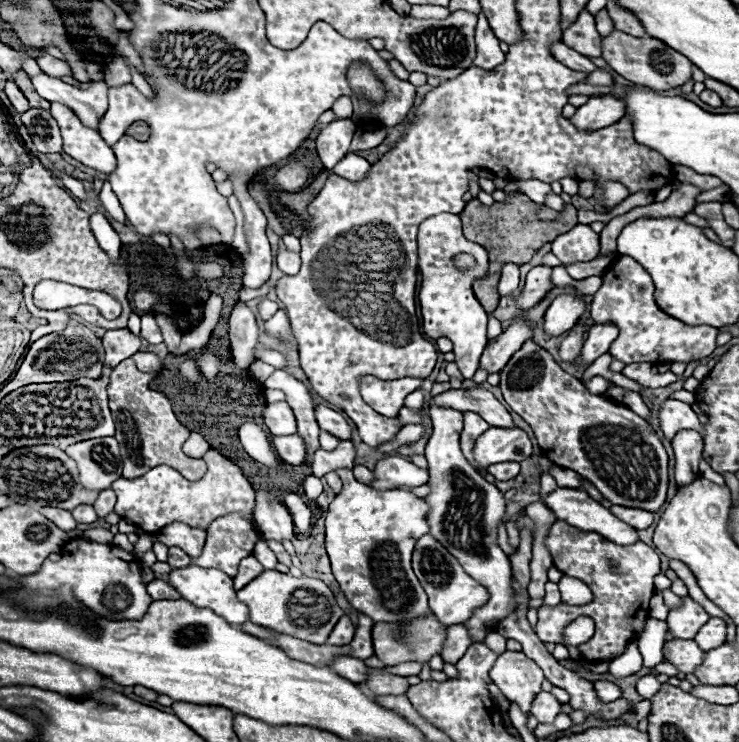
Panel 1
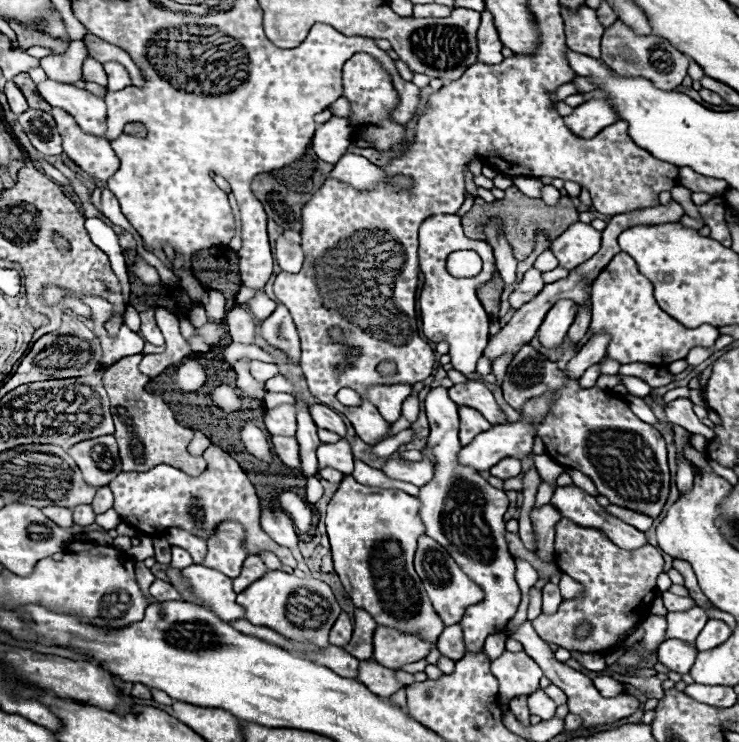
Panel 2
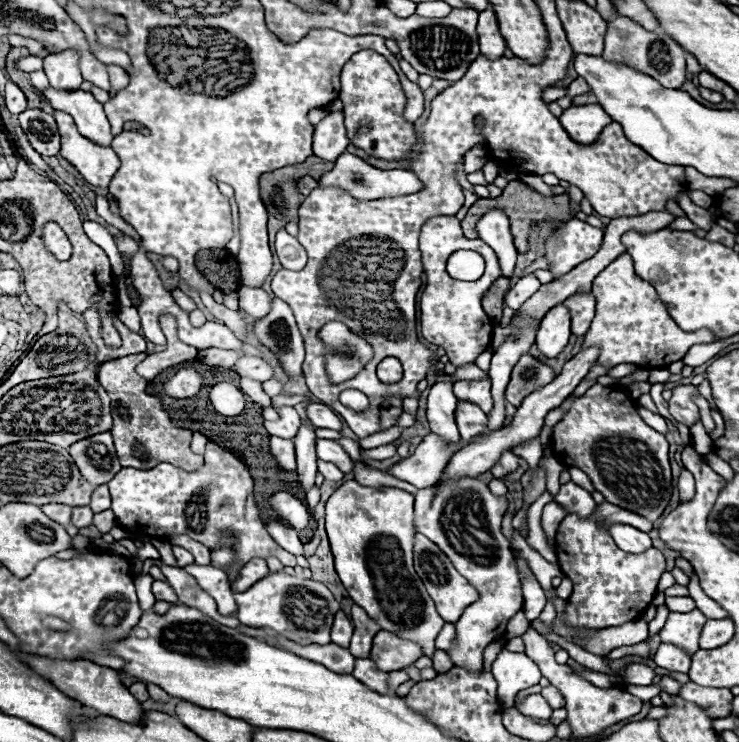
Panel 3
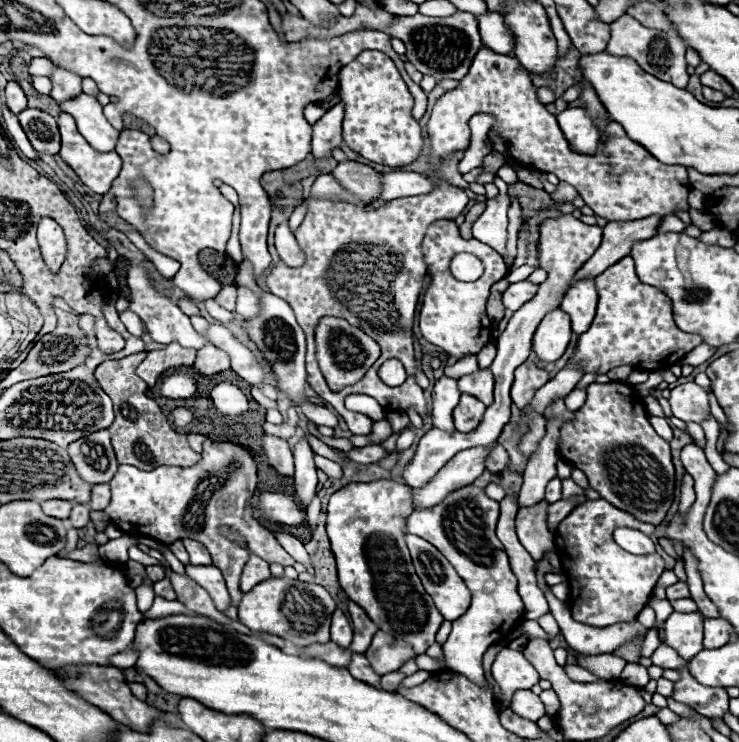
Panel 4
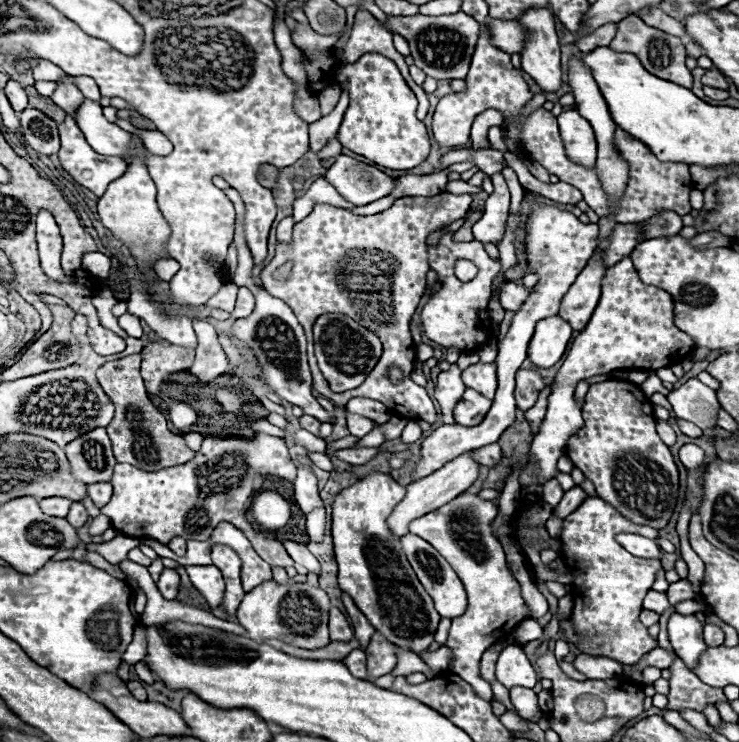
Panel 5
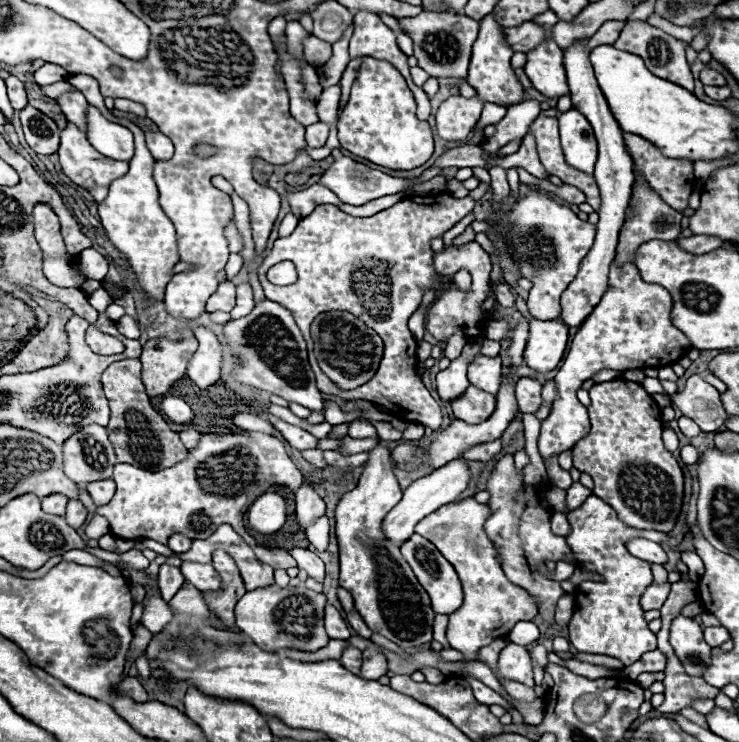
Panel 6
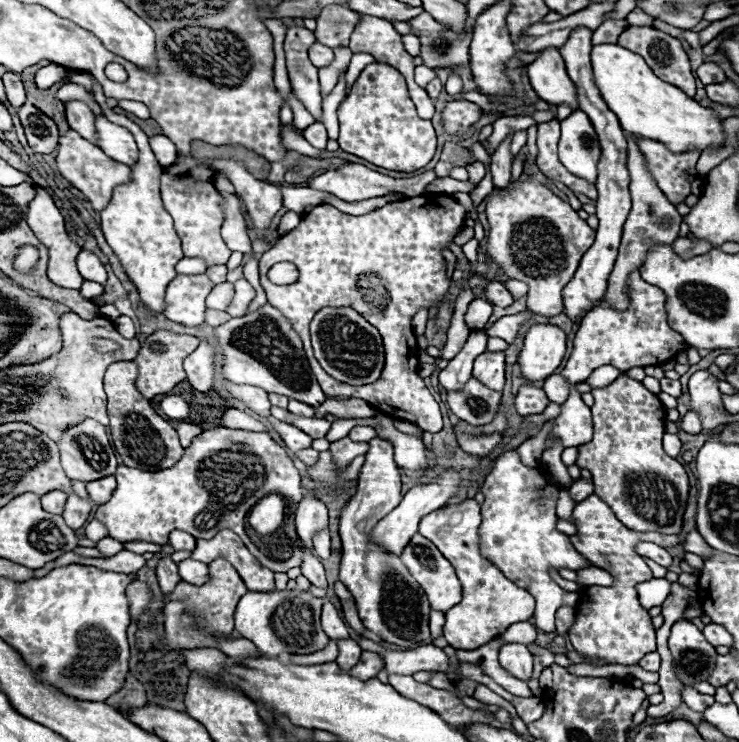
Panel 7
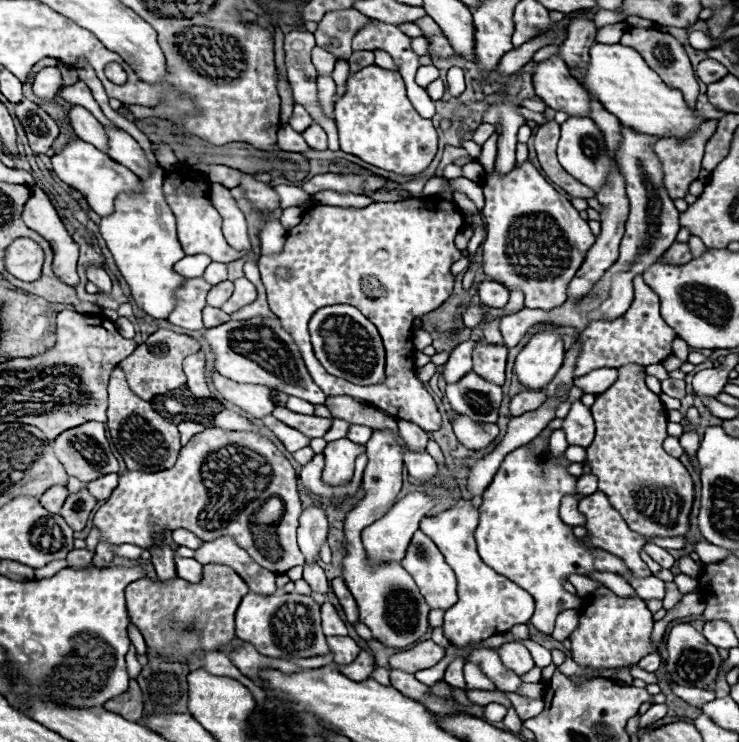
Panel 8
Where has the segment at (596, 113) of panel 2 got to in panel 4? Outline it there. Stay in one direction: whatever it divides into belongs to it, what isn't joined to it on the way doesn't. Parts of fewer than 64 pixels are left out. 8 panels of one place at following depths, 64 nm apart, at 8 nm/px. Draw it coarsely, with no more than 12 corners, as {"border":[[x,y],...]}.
{"border":[[566,108],[558,124],[574,152],[592,156],[600,134],[582,108]]}

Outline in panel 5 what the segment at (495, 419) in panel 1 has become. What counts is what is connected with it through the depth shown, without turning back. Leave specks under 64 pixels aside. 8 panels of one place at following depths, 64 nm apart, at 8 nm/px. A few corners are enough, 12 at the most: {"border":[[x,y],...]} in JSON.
{"border":[[476,362],[462,372],[468,388],[494,398],[496,362]]}

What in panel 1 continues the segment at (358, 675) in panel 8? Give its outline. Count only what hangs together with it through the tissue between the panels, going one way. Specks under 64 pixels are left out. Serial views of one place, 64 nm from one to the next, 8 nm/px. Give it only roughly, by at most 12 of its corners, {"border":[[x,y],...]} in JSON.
{"border":[[434,616],[376,622],[374,652],[384,666],[428,662],[446,626]]}

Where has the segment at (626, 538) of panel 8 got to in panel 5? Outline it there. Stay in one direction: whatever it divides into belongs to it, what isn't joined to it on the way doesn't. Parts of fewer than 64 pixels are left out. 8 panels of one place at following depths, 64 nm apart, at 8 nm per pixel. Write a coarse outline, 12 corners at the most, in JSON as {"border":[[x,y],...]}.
{"border":[[600,498],[564,518],[580,652],[636,664],[660,560],[616,534],[658,538]]}

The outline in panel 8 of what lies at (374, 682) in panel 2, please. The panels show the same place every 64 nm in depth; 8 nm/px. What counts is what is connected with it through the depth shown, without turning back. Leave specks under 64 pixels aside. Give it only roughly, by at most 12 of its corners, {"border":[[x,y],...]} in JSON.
{"border":[[326,636],[334,664],[348,664],[360,652],[350,636]]}

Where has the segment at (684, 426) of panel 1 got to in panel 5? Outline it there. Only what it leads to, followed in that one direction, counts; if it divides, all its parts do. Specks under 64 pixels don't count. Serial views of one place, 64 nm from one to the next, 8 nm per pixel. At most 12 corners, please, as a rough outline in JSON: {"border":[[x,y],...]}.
{"border":[[698,378],[672,390],[676,418],[702,430],[716,428],[716,390]]}

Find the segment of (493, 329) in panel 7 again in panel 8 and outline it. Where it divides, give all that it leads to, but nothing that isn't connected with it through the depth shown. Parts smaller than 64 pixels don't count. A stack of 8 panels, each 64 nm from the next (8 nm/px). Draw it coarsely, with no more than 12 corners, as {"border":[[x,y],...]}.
{"border":[[620,126],[630,214],[618,260],[578,300],[504,316],[514,348],[538,324],[580,332],[622,316],[680,230],[654,144]]}

